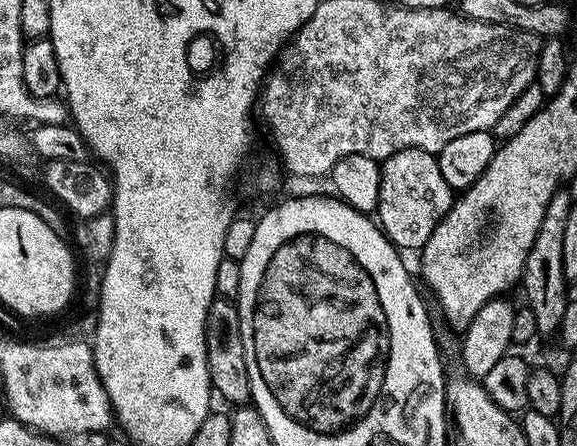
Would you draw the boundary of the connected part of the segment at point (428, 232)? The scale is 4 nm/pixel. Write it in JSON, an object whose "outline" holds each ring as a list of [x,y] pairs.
{"outline":[[[409,146],[381,159],[380,165],[376,221],[399,251],[421,251],[422,246],[428,244],[428,236],[432,236],[438,221],[449,212],[456,197],[455,191],[450,189],[448,180],[444,180],[437,157],[426,150]]]}

